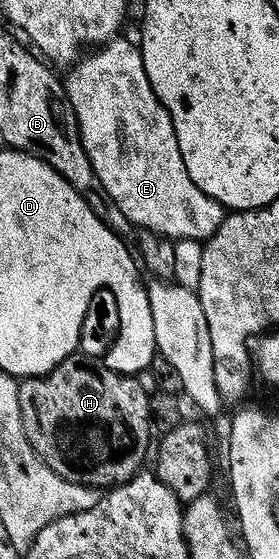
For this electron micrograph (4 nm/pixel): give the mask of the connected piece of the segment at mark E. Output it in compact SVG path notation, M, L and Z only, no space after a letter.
M113 37L99 49L89 50L83 58L71 64L69 71L72 72L63 76L68 104L71 105L76 123L80 127L82 149L86 149L90 165L94 165L94 173L98 173L102 189L106 189L114 205L118 205L118 209L122 209L122 213L137 228L153 231L173 241L209 239L224 219L225 208L206 193L202 193L202 189L198 189L194 181L190 181L190 173L186 173L186 165L178 149L178 137L174 133L170 113L160 104L146 77L139 46L133 40L131 43L128 39L120 38Z

